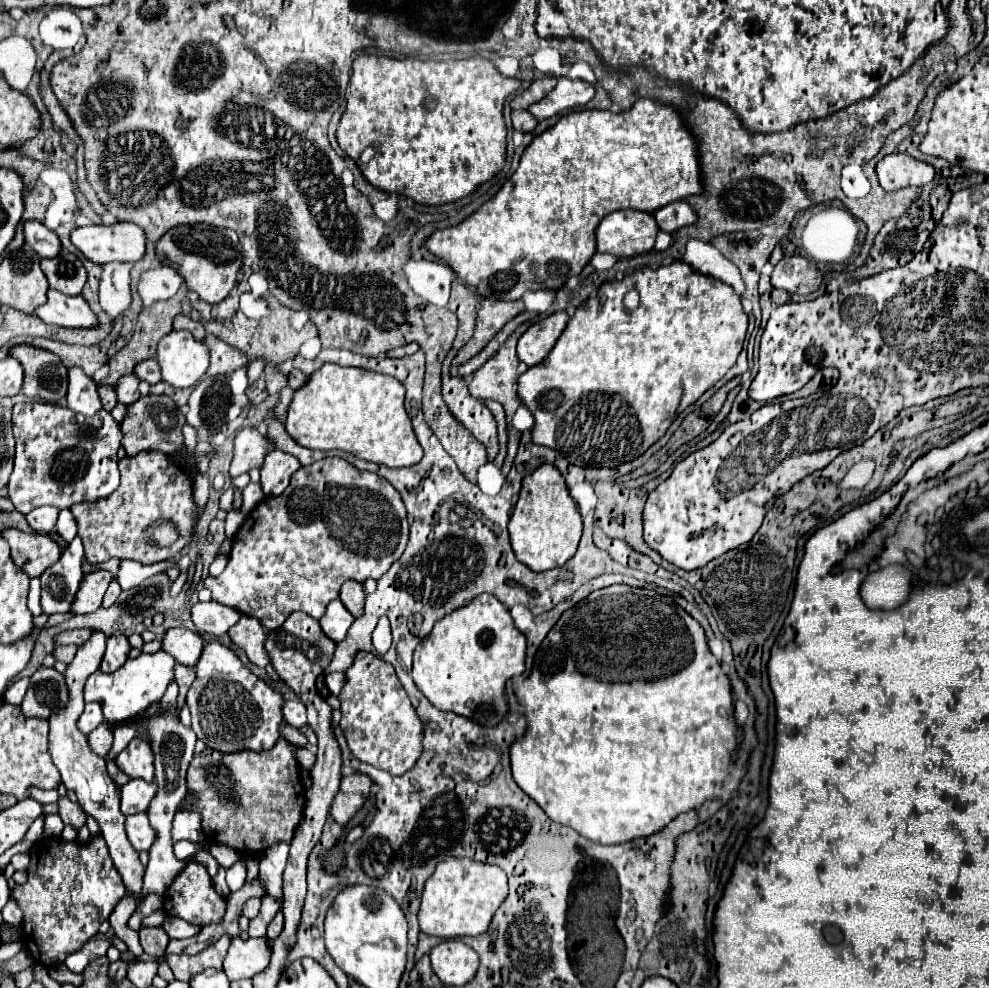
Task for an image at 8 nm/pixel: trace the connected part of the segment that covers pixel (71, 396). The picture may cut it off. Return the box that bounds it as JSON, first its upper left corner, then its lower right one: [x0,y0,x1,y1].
[66,367,102,415]

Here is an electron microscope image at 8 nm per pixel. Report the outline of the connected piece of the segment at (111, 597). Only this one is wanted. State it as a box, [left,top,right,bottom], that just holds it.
[102,579,120,607]

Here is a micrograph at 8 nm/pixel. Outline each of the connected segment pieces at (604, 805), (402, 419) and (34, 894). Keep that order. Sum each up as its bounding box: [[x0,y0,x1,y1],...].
[[510,585,738,845],[284,363,422,467],[12,835,126,967]]

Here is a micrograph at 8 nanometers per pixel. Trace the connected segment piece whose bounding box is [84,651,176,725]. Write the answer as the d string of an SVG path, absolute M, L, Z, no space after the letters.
M156 651L152 655L142 653L136 659L128 659L118 671L112 671L112 673L104 673L98 669L92 677L88 677L84 697L96 699L102 705L104 721L108 725L126 721L126 719L142 713L146 707L150 707L164 695L166 687L170 685L172 677L174 677L174 663L176 661L168 653Z

